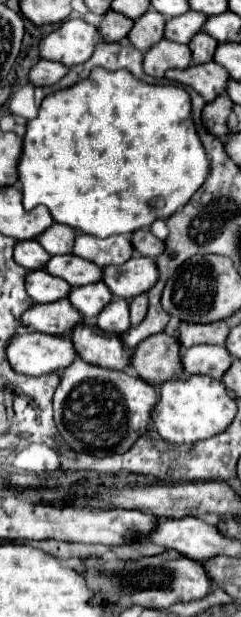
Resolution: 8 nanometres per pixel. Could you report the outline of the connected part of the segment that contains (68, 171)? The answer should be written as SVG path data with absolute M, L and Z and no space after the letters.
M94 69L88 79L82 83L76 83L68 89L60 89L52 95L48 95L38 111L38 117L28 123L26 135L24 135L24 153L18 163L20 173L20 187L24 187L24 209L30 211L36 205L46 205L54 217L54 221L74 227L80 233L88 233L94 237L110 237L110 235L130 235L138 229L150 227L160 217L170 217L178 209L190 201L190 197L202 187L206 181L206 175L210 173L210 161L206 157L206 151L202 149L202 141L198 137L196 125L180 125L184 121L190 121L192 117L192 99L190 95L176 85L148 85L140 79L134 79L130 71L106 71L106 69Z

